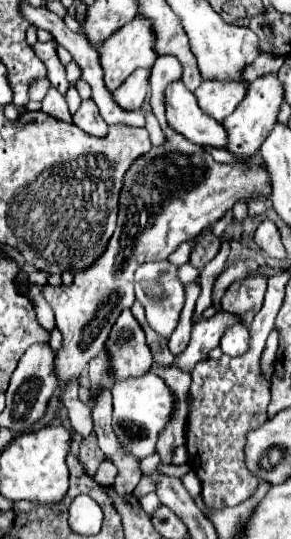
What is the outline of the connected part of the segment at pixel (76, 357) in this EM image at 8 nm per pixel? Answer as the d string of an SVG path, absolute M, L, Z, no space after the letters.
M160 55L152 65L150 107L156 119L160 119L166 143L152 147L146 155L140 155L130 165L130 171L126 171L120 191L118 225L106 245L106 251L94 261L94 265L86 267L86 271L78 271L72 285L42 285L42 295L54 309L56 327L64 335L64 347L56 353L56 373L60 377L60 385L78 377L86 369L88 361L104 349L104 341L108 339L118 315L134 303L132 281L134 271L142 263L166 259L180 243L196 237L202 229L216 223L238 199L248 201L254 193L270 197L268 171L260 155L252 155L248 161L232 165L216 163L204 147L186 141L166 123L164 91L170 83L180 79L180 73L182 65L172 55Z

